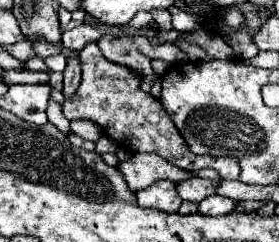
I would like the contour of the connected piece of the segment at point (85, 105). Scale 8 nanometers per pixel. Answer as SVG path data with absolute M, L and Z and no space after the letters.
M96 43L86 45L80 51L82 61L82 81L74 97L66 99L62 105L62 113L68 121L74 119L88 119L102 127L104 135L114 139L120 147L128 149L130 153L158 153L166 161L170 161L176 167L182 167L186 171L200 171L204 167L210 167L220 173L222 179L238 179L240 177L240 165L232 161L232 157L210 157L210 155L194 155L190 153L186 141L174 127L170 115L164 111L158 99L152 99L148 93L140 91L140 79L134 77L126 67L110 63L102 57Z

